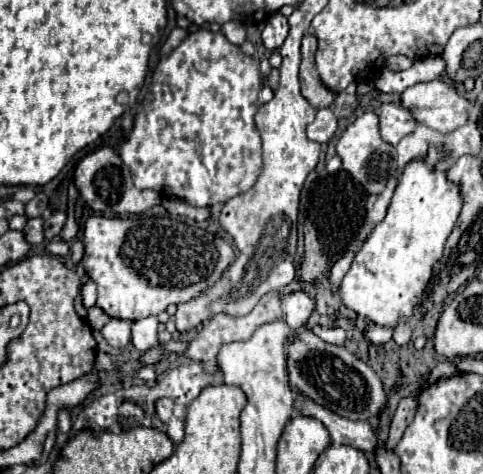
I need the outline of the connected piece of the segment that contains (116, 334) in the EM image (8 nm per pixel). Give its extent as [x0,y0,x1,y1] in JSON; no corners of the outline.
[102,320,132,348]

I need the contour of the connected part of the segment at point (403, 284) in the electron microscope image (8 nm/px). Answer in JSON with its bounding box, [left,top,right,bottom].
[340,160,462,326]

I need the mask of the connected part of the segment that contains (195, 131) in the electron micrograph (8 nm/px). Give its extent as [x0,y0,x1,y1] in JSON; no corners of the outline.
[120,28,264,208]

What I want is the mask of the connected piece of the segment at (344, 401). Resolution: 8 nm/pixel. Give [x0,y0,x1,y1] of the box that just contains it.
[286,330,386,420]

